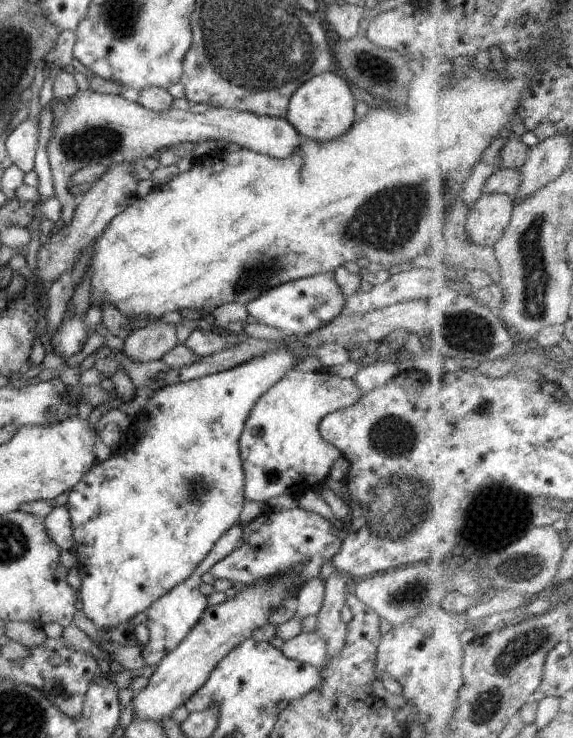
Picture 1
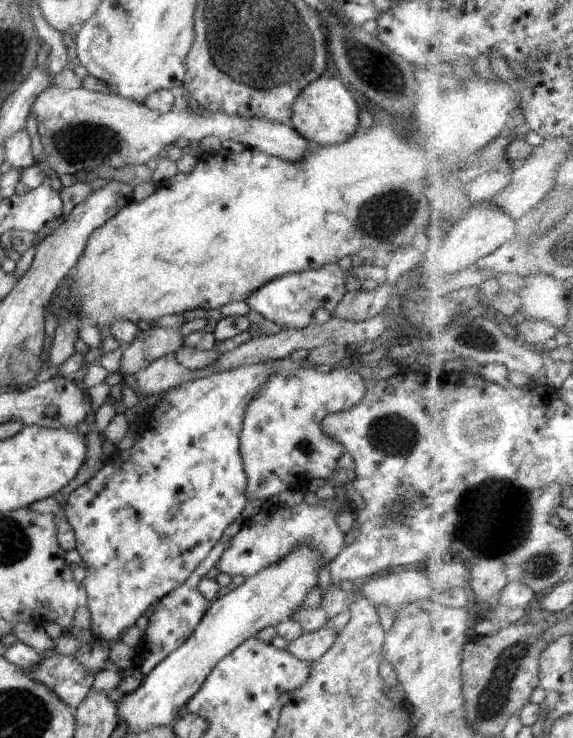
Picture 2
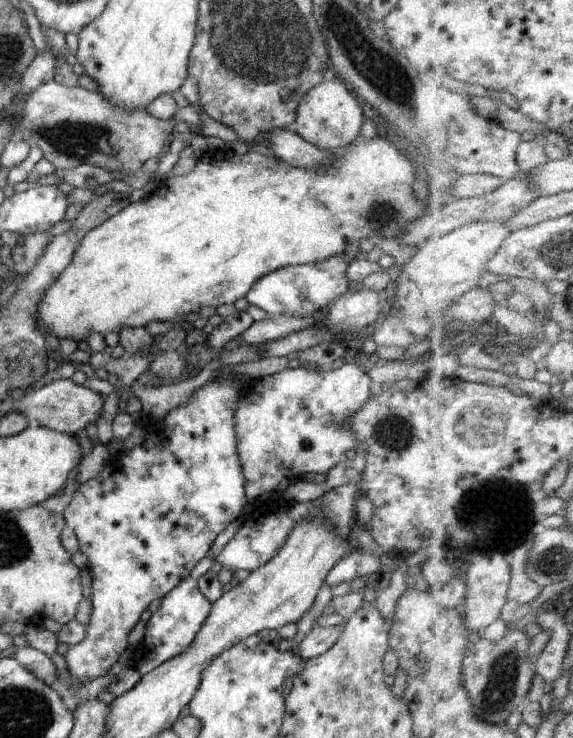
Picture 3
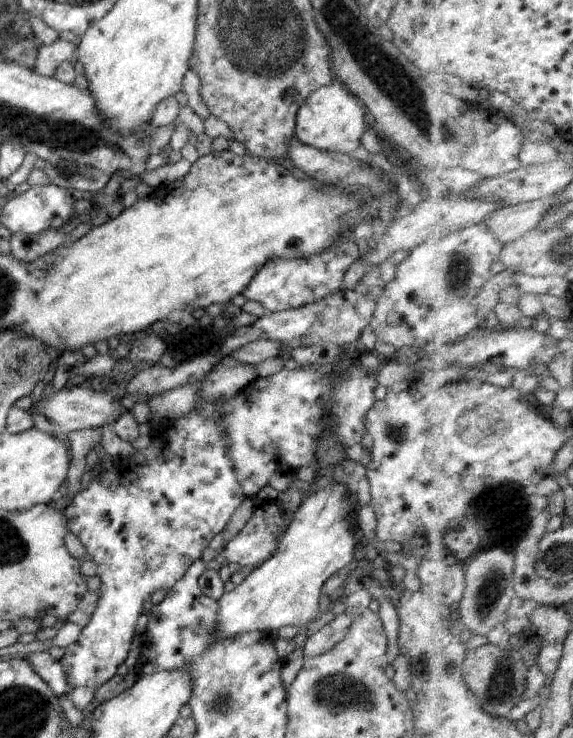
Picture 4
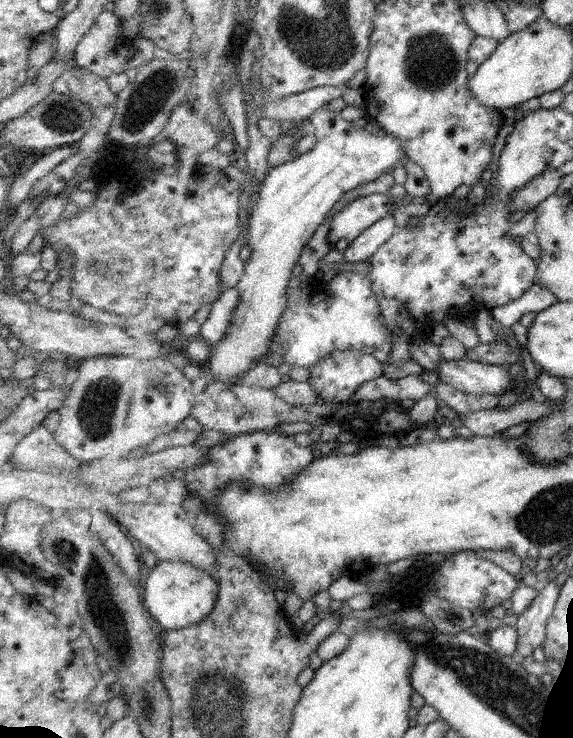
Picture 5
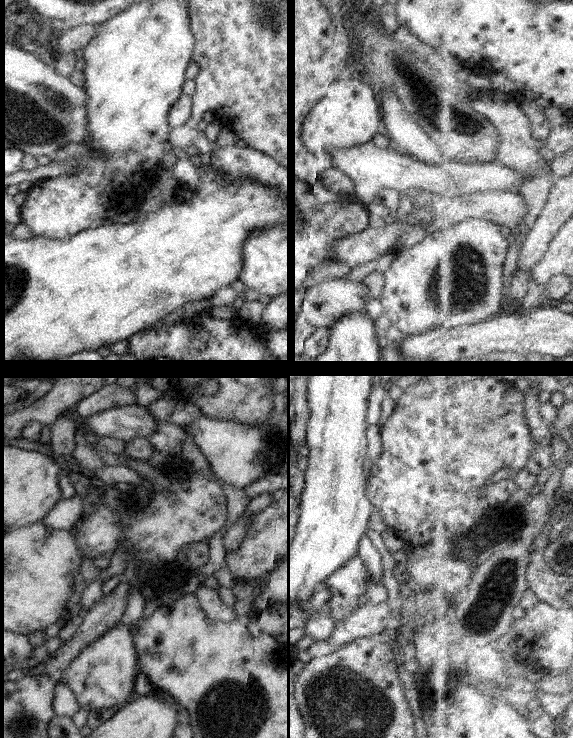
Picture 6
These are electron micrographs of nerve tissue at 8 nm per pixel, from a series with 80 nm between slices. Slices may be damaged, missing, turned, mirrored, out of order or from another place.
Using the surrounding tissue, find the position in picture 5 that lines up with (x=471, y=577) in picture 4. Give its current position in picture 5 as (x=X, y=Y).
(x=161, y=121)

